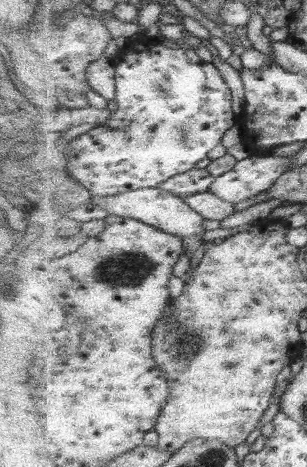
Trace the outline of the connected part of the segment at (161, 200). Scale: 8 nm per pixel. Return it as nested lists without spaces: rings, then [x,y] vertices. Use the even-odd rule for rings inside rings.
[[[160,187],[140,188],[108,197],[92,194],[91,202],[105,209],[111,215],[131,217],[183,238],[205,231],[203,230],[203,219],[206,218],[193,210],[183,198]]]

